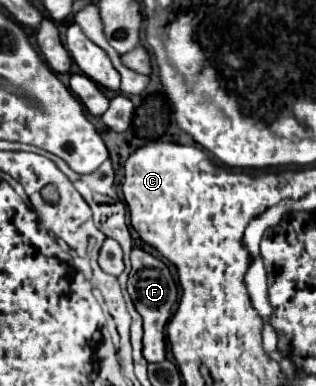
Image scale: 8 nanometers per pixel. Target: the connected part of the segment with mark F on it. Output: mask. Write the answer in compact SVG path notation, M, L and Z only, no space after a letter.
M133 248L131 252L131 274L129 274L129 282L127 282L127 292L133 298L133 304L137 308L137 312L143 316L143 328L145 328L145 336L143 336L143 356L147 362L163 362L165 360L165 326L171 318L171 310L177 302L177 284L171 276L169 266L155 258L153 254L145 252L143 248Z

